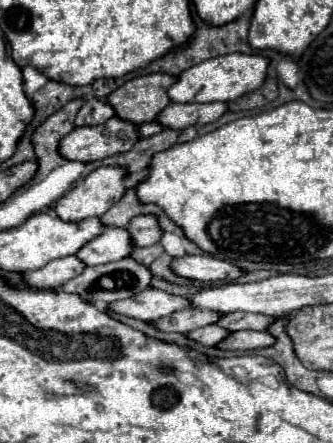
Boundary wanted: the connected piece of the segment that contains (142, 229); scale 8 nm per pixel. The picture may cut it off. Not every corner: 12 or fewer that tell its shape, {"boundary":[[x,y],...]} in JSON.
{"boundary":[[138,215],[128,231],[136,247],[160,241],[156,215]]}

